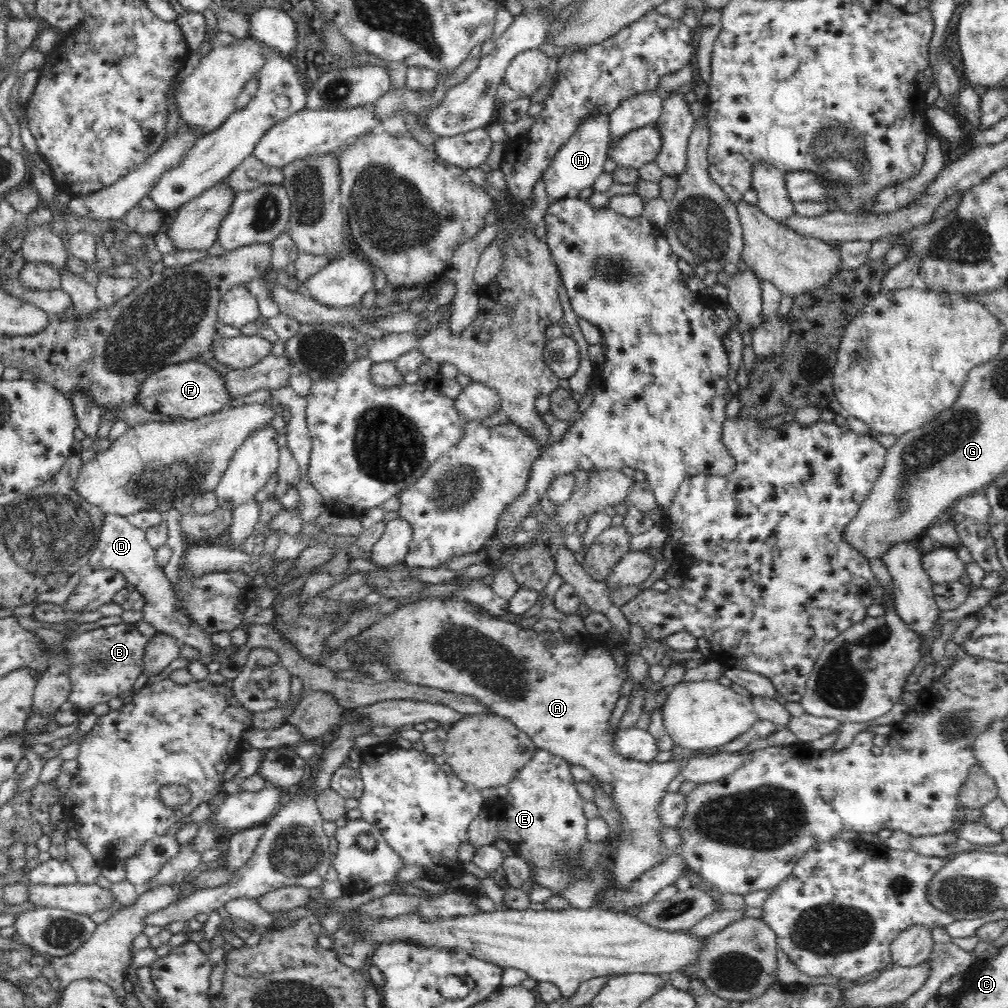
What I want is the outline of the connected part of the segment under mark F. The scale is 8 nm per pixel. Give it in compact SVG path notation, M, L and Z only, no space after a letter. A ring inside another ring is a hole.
M190 360L179 364L170 364L152 376L142 381L138 389L136 402L146 408L148 412L153 409L168 416L181 416L182 418L200 418L212 412L226 409L232 401L226 388L225 376L216 373L214 369Z

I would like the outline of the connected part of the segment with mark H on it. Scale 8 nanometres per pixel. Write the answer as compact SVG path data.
M592 113L584 117L576 132L562 148L558 149L554 160L543 172L545 191L551 200L557 201L564 197L575 195L579 190L591 188L596 178L604 172L604 162L608 156L610 144L610 117L608 113Z

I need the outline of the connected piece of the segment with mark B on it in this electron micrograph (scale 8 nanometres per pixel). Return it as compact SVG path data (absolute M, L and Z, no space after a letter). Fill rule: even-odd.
M120 623L94 628L81 634L64 636L64 649L70 661L72 692L68 701L75 705L74 711L82 713L94 706L108 703L120 693L132 691L132 686L142 674L142 658L147 638L134 624Z

